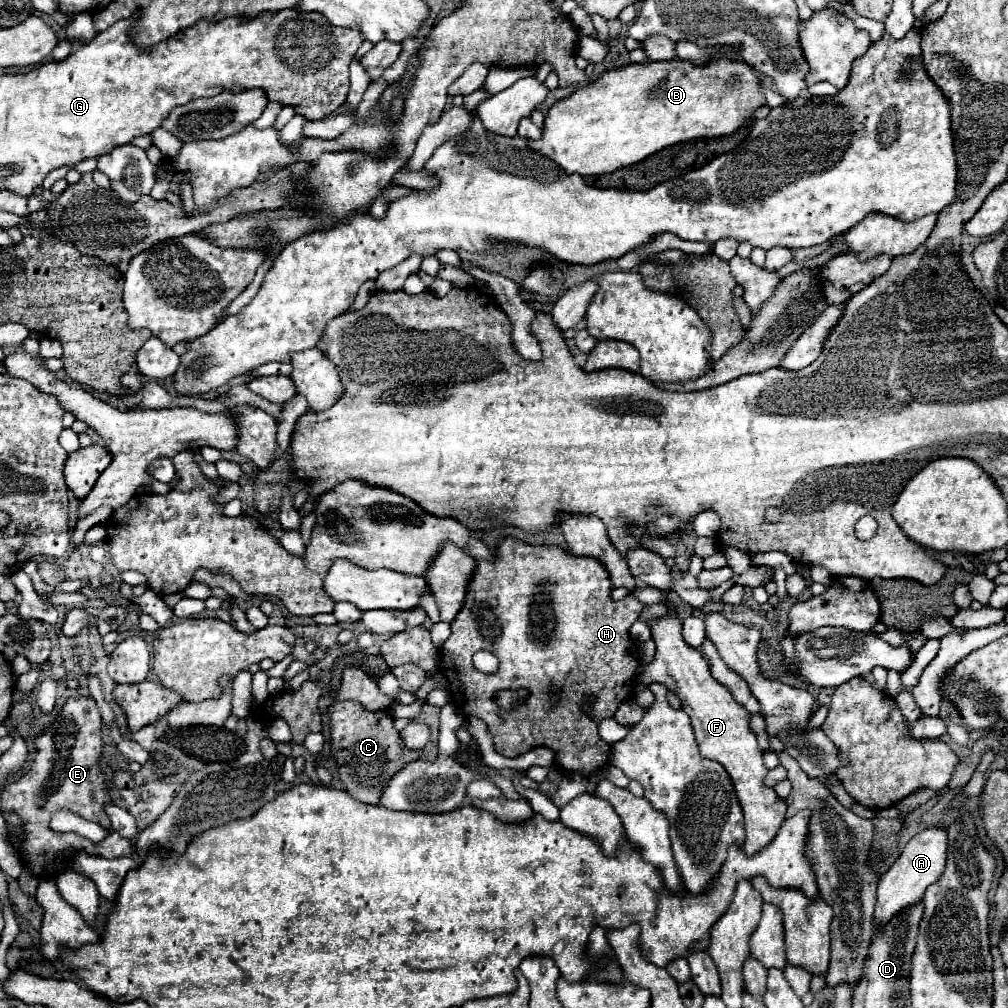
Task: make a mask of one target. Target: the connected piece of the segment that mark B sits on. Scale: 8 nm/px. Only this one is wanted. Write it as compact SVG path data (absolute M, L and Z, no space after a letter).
M720 57L720 59L710 59L704 67L696 67L692 65L690 61L680 61L680 59L674 59L674 61L648 61L648 63L630 63L630 65L624 65L624 67L618 67L618 69L608 69L604 73L598 75L596 81L584 85L584 87L578 87L572 95L556 101L548 113L546 113L546 119L544 119L544 127L542 127L542 137L540 139L530 139L528 145L534 147L534 151L550 157L552 161L556 161L566 173L578 173L578 175L602 175L602 173L612 173L620 167L628 167L628 165L634 165L642 159L646 159L648 155L664 149L664 147L670 147L670 145L676 145L676 143L684 143L684 141L690 141L690 139L700 139L700 137L722 137L722 135L730 135L732 131L736 131L746 119L750 119L754 115L754 111L766 103L764 95L758 91L758 77L756 77L756 71L752 71L742 59L726 59L726 57Z

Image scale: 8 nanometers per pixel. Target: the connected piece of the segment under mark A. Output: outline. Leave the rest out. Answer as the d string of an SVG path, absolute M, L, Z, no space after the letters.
M938 823L936 827L922 829L918 835L914 835L906 843L904 851L894 861L894 865L880 877L878 901L876 901L876 909L874 909L874 923L884 925L894 915L898 915L902 909L920 901L924 897L926 887L940 879L940 875L946 867L946 857L948 857L948 835L946 835L946 827L942 823Z

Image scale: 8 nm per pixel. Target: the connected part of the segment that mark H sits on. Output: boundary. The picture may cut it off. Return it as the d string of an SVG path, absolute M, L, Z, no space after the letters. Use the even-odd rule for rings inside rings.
M502 537L496 545L496 555L494 555L494 561L484 561L484 559L476 559L476 569L474 569L474 575L468 583L468 589L466 589L466 599L464 599L464 605L462 609L458 611L456 619L452 621L452 635L444 641L442 645L442 663L440 663L440 671L442 675L448 679L450 683L450 693L452 693L452 699L456 703L456 707L464 715L476 716L484 723L486 723L490 733L492 734L494 745L496 745L496 751L504 757L518 757L526 751L530 751L532 747L550 747L556 751L556 765L560 769L564 769L566 773L580 773L584 777L590 777L590 773L596 773L598 769L602 769L604 765L608 765L608 759L610 759L610 745L600 737L598 733L598 723L602 719L610 719L614 717L614 711L618 707L618 703L622 703L624 699L628 699L632 695L632 685L634 685L634 675L636 675L636 665L638 665L638 659L632 657L632 651L634 651L634 645L630 641L630 627L632 623L636 621L638 613L644 609L644 605L640 603L632 594L627 595L623 600L612 601L610 597L610 591L612 591L612 581L610 581L610 575L606 573L606 567L596 559L596 557L574 557L572 553L564 551L562 547L556 547L556 545L528 545L524 541L516 541L512 537ZM476 651L490 651L492 655L496 655L498 659L498 671L492 673L492 675L486 675L486 673L480 673L474 663L472 663L472 655ZM526 687L530 693L512 709L500 709L498 705L498 693L502 689L510 689L510 691L518 691ZM586 699L592 699L588 711L582 709L584 701Z

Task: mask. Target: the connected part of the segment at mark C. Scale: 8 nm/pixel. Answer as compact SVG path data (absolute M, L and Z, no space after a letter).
M334 701L328 707L330 743L336 759L336 773L348 795L368 805L380 805L384 785L402 769L420 757L422 751L410 751L394 727L390 709L368 711L358 701Z

